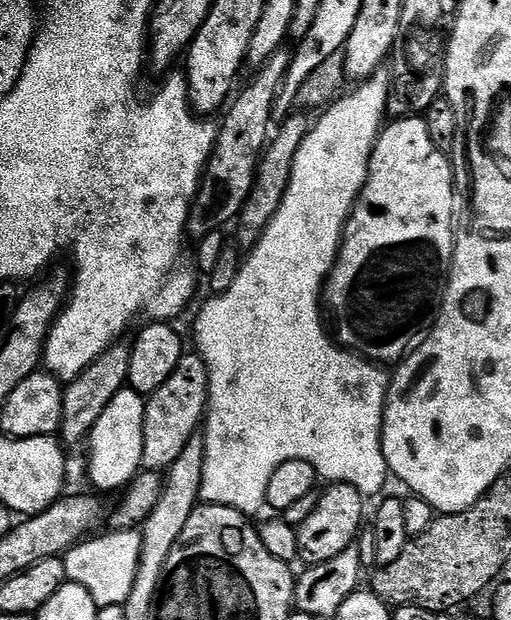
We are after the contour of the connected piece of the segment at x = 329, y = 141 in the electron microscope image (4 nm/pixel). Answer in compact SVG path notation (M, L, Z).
M384 70L376 72L370 79L363 81L357 87L360 88L357 92L350 93L351 91L349 91L347 94L341 95L336 103L329 104L327 108L323 109L321 116L324 117L311 125L307 139L304 139L298 148L284 201L278 206L277 213L260 233L260 240L257 241L255 248L247 253L240 267L238 278L234 280L234 285L230 286L229 290L211 295L194 320L192 332L196 344L195 351L207 362L208 370L209 406L202 425L204 469L202 470L202 490L200 491L201 501L205 504L221 504L245 514L253 514L252 512L258 511L260 507L262 509L265 507L266 486L270 486L270 474L274 474L274 470L278 470L278 466L282 466L282 462L294 462L295 460L310 462L310 466L314 466L317 477L321 481L328 480L327 482L332 484L349 484L359 490L361 496L365 498L376 495L379 497L384 483L390 480L388 463L384 457L380 437L384 429L384 403L388 397L389 373L381 365L366 360L363 356L357 356L355 352L349 352L336 344L327 330L322 313L323 286L328 279L329 272L336 264L336 255L340 253L340 241L344 239L344 228L348 225L348 217L352 215L352 207L355 206L356 199L360 197L360 191L364 189L364 183L368 177L368 164L372 160L372 151L386 120L390 87L390 76L386 72Z

